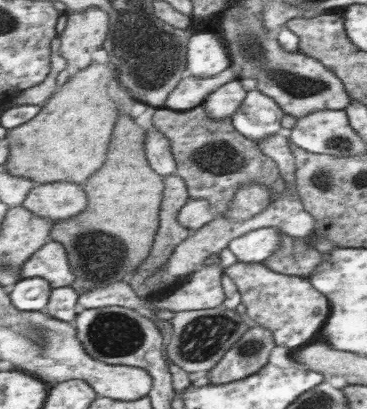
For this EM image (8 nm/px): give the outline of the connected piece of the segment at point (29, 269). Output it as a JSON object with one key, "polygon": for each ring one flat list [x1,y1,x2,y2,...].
{"polygon":[[53,240,26,263,22,278,43,277,50,281,53,289,72,287,78,280,72,269,66,245]]}

